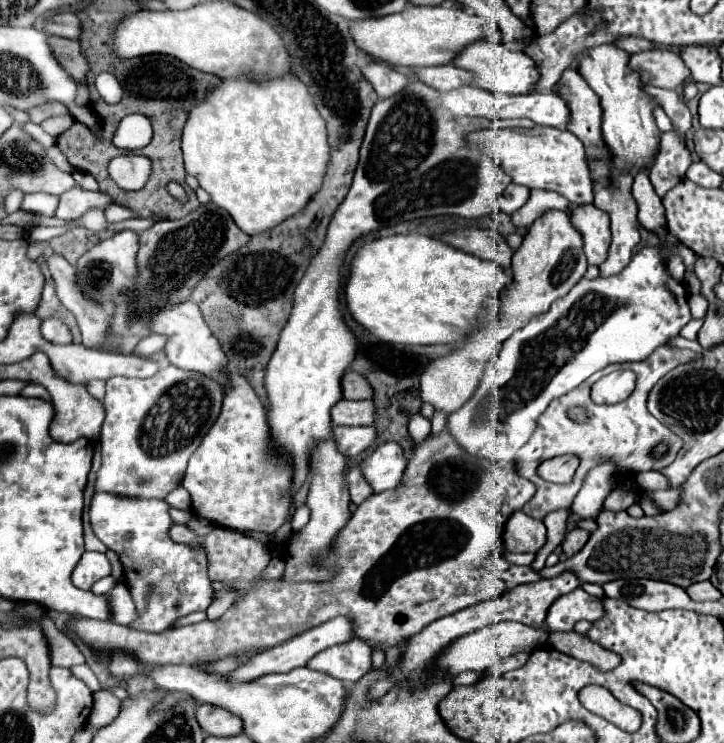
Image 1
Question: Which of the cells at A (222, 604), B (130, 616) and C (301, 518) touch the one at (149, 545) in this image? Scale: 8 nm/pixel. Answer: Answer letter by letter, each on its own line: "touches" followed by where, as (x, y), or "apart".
A: touches (211, 601)
B: touches (133, 602)
C: apart

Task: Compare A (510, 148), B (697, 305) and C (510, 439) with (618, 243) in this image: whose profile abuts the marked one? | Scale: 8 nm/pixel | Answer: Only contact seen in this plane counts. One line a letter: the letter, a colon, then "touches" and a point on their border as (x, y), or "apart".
A: touches (593, 193)
B: apart
C: touches (619, 271)

